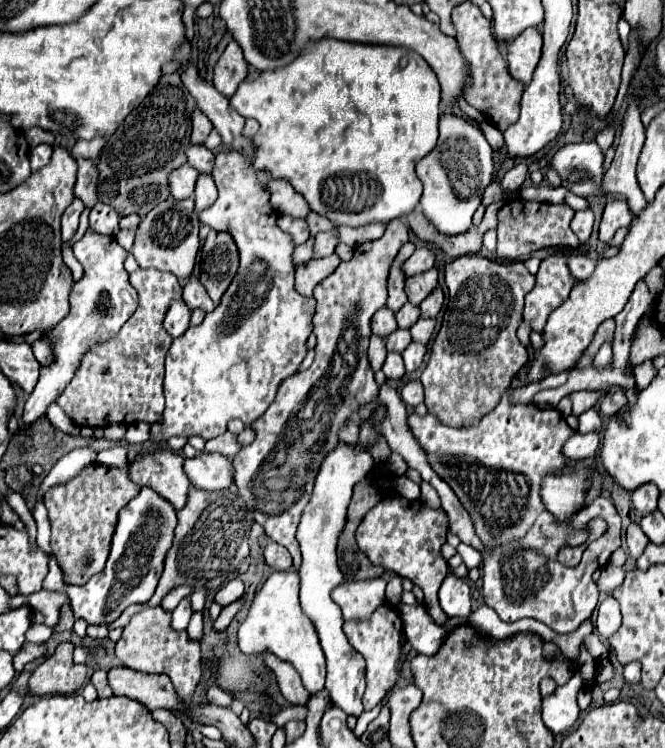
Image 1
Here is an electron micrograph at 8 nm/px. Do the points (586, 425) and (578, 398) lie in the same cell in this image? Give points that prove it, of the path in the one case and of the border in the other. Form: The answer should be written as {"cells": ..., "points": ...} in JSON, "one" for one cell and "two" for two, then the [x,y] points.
{"cells":"two","points":[[579,416],[581,415],[581,413],[584,413],[587,409],[590,409],[591,407],[594,407],[596,404],[598,404]]}

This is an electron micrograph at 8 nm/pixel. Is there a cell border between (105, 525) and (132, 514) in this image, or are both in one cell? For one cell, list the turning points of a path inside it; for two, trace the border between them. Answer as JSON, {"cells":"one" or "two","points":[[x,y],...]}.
{"cells":"two","points":[[91,578],[105,570],[105,565],[110,555],[112,537],[117,528],[119,513],[139,495],[142,488]]}

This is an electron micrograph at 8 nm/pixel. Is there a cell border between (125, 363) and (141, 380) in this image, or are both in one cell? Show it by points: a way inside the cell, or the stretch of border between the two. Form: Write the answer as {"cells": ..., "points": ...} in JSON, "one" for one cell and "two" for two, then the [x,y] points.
{"cells":"one","points":[[134,380]]}

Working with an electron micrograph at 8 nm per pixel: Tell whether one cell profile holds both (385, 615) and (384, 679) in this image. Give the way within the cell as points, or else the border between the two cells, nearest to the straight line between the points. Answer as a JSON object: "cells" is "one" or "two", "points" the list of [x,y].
{"cells":"one","points":[[387,647]]}

